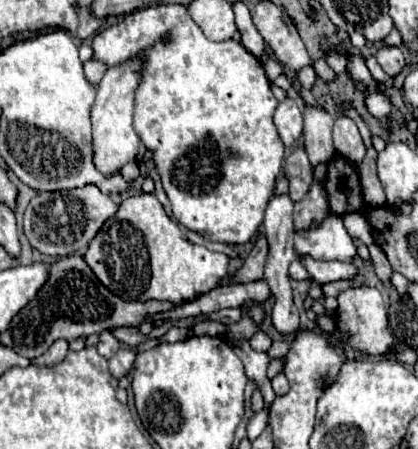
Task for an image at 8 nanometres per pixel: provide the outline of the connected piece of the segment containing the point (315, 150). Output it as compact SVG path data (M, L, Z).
M313 105L305 107L305 153L309 155L311 165L329 163L335 155L335 147L331 141L333 117L327 111L321 111Z

